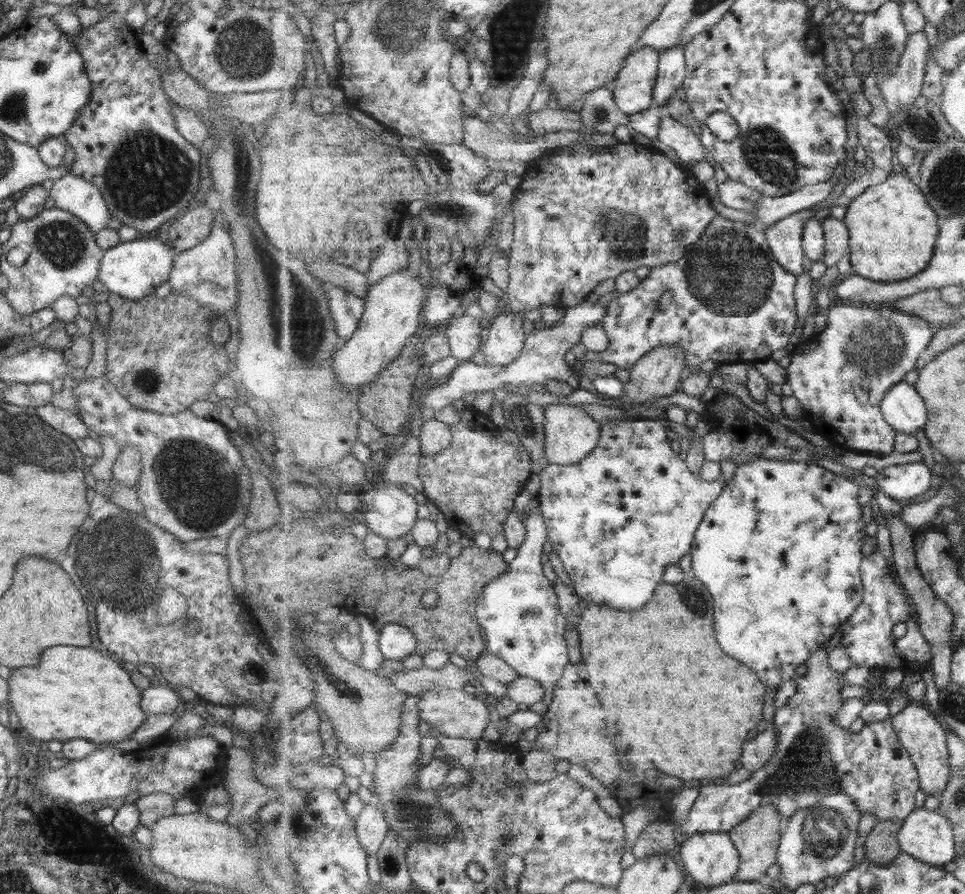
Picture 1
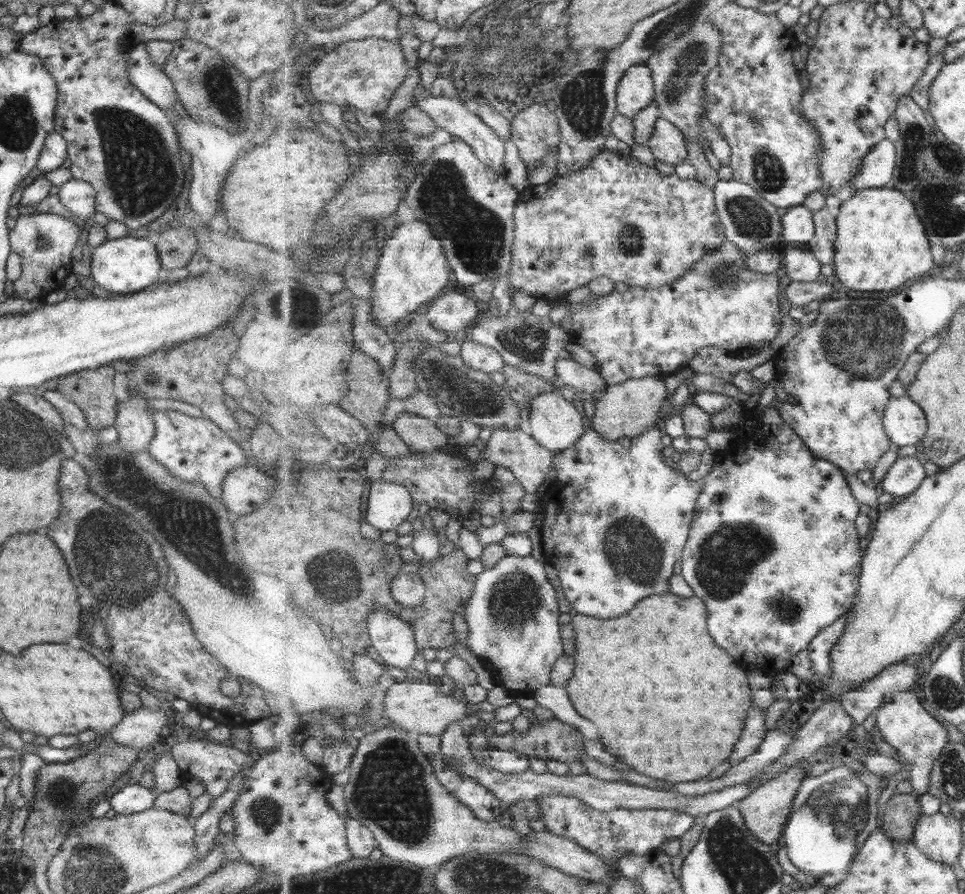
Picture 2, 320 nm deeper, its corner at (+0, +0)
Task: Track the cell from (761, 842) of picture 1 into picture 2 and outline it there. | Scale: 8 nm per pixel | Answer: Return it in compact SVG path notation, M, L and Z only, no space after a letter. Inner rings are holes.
M798 765L790 767L784 773L777 774L772 779L757 786L747 798L737 804L746 820L746 825L760 841L768 845L778 844L781 834L783 836L787 823L790 821L798 790L802 788L802 782L808 777L808 769L810 768Z

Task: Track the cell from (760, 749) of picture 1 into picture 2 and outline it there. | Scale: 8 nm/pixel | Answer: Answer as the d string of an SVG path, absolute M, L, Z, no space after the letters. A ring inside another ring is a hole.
M898 663L883 670L879 677L866 680L840 700L855 724L863 724L890 696L911 691L917 680L916 666Z

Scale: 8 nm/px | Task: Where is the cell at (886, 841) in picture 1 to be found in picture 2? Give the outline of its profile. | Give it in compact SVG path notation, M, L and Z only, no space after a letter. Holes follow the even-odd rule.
M894 793L882 809L882 829L892 839L913 841L922 815L919 794Z

